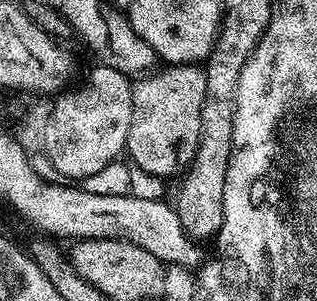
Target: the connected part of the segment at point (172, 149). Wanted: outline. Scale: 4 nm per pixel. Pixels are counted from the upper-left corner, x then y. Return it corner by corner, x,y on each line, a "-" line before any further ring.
167,64
162,68
166,69
139,76
133,82
131,125
125,145
125,152
130,153
129,160
154,177
170,177
194,158
200,137
200,111
206,94
206,75
197,64

